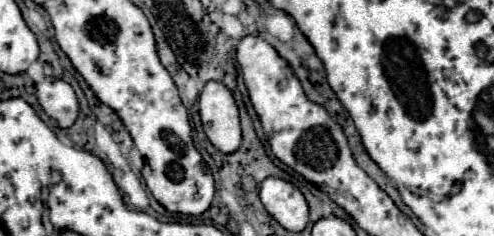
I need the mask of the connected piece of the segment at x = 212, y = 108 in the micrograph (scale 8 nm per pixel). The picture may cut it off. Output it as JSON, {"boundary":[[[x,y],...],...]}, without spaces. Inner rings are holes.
{"boundary":[[[207,82],[199,96],[199,114],[203,130],[211,144],[229,154],[241,146],[239,108],[231,90],[221,82]]]}

